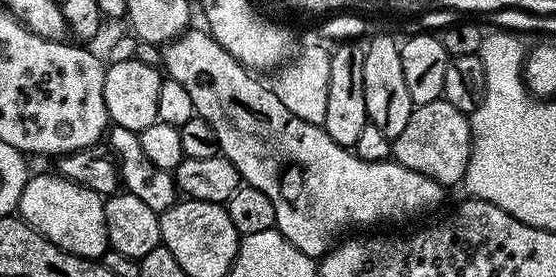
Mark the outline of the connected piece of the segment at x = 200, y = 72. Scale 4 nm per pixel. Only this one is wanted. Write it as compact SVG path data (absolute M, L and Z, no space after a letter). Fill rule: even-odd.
M190 29L172 43L164 44L163 51L164 74L179 81L179 85L187 89L194 112L206 119L211 129L215 129L220 154L231 160L242 180L271 197L271 205L275 205L277 214L276 230L303 254L324 257L337 246L342 236L349 233L344 231L349 231L352 227L369 229L372 228L369 227L372 223L397 223L400 219L413 219L416 215L439 206L441 198L447 195L446 188L431 177L423 177L423 173L415 173L396 161L363 161L350 148L335 145L335 141L327 137L324 126L295 117L295 113L291 113L287 105L279 101L272 86L265 84L264 87L257 80L260 78L238 59L231 57L231 53L227 53L223 45L215 42L208 30Z

